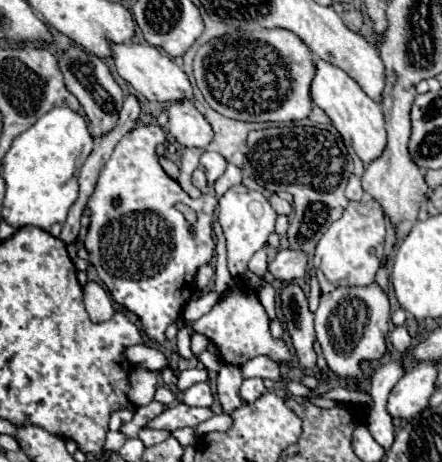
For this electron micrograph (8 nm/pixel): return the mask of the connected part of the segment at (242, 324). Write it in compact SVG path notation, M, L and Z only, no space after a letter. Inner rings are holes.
M246 288L242 294L228 290L224 294L224 298L220 298L218 304L206 316L202 316L198 322L194 322L194 330L208 336L210 342L216 344L218 354L220 354L222 362L226 362L226 364L240 366L260 354L264 354L276 362L286 362L290 358L290 352L288 352L284 340L274 340L270 336L268 324L270 324L270 320L266 316L262 304L256 298L256 292L252 288Z

